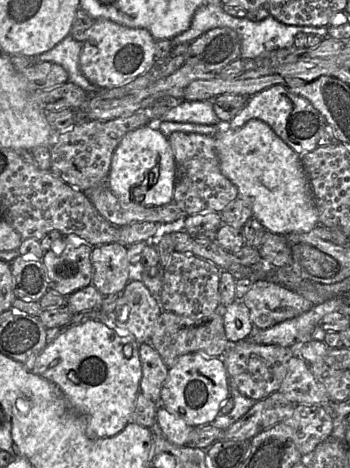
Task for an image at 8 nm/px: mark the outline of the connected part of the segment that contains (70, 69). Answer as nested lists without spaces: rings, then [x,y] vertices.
[[[68,35],[50,51],[33,58],[35,63],[53,62],[59,64],[68,73],[68,82],[83,89],[89,95],[93,95],[105,88],[94,86],[82,74],[80,69],[81,51],[82,44]]]

